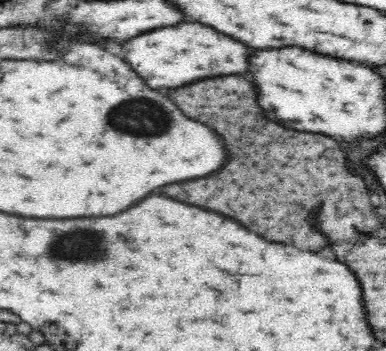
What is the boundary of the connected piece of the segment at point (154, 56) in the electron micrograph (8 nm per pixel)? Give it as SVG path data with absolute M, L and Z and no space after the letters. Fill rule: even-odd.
M178 22L174 26L156 28L130 38L120 50L126 66L130 66L150 88L182 86L193 79L218 74L240 74L240 62L244 62L244 58L240 58L240 54L244 54L244 46L240 42L232 42L232 38L216 34L214 30L208 30L208 26L200 26L196 22Z

